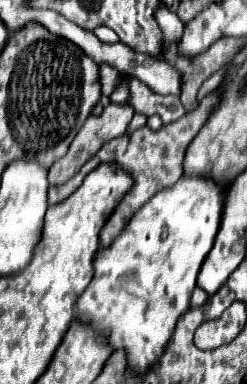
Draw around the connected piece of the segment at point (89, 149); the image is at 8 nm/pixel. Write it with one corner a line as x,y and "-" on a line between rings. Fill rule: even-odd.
109,105
109,107
103,109
101,115
91,115
85,121
85,125
81,127
81,131
77,133
77,137
73,139
67,155
61,157
59,161
55,161
55,165
51,165
51,169
49,169
49,185
61,185
61,183
65,183
69,177
73,177
101,149
103,143
107,143
107,141
123,135
125,129
127,129
127,125
129,125
129,121
133,119
133,113
135,113
135,109
131,105

